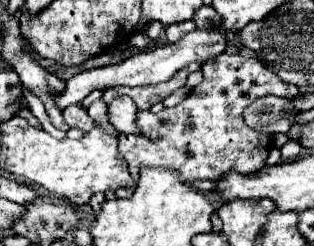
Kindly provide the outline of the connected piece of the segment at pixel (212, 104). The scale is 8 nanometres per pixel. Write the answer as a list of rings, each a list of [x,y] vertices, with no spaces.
[[[227,47],[215,61],[203,65],[203,81],[191,89],[191,93],[175,107],[163,109],[161,113],[151,111],[139,111],[137,115],[137,127],[141,127],[143,135],[127,135],[119,133],[119,153],[129,163],[131,177],[137,181],[141,167],[167,167],[171,171],[179,173],[179,179],[183,183],[191,183],[195,179],[211,179],[217,181],[227,171],[239,171],[243,175],[259,171],[269,157],[271,141],[269,135],[257,133],[243,121],[243,109],[263,95],[277,95],[277,97],[295,97],[297,87],[287,85],[277,75],[273,75],[259,59],[255,57],[243,57],[237,47]]]

